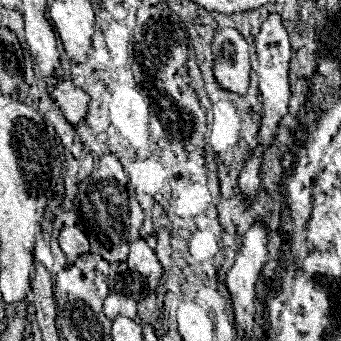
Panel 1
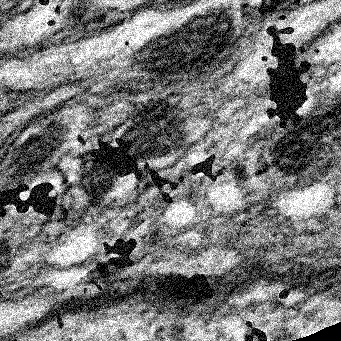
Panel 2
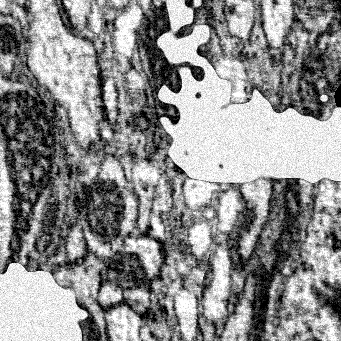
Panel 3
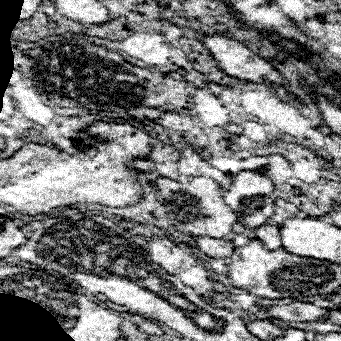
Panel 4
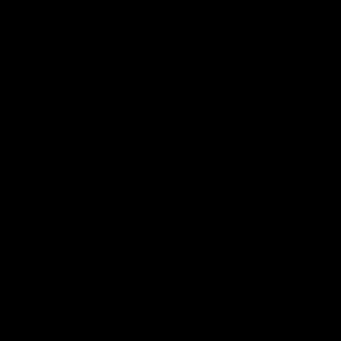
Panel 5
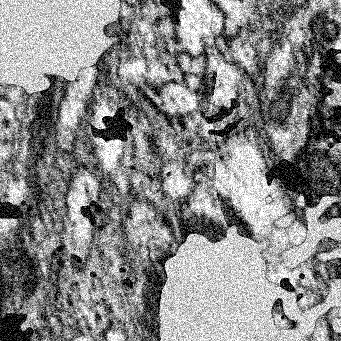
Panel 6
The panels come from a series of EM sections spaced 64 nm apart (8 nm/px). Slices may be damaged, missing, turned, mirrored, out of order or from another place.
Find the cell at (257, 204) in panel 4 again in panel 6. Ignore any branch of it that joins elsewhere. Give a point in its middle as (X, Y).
(173, 98)

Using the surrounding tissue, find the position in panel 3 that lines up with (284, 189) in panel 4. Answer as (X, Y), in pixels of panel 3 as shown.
(161, 289)

